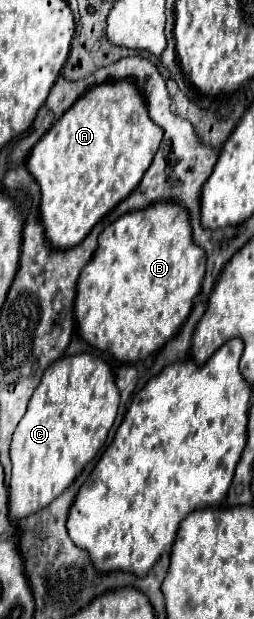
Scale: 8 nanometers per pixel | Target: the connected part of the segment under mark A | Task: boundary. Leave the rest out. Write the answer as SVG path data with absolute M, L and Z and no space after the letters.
M107 81L91 87L41 137L27 159L27 171L41 189L41 225L55 249L79 245L93 225L121 203L149 169L163 129L149 119L143 97L127 81Z

